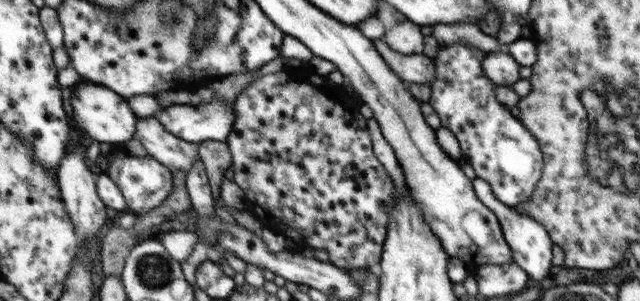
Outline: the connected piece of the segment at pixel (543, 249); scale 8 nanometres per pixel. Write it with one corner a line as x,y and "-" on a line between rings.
475,177
472,179
472,184
480,202
483,202
498,217
498,222
501,226
506,243
512,250
514,263
519,268
522,268
522,270
525,270
529,274
531,280
534,280
534,278
540,280
540,278
544,278
546,274
555,272
552,265
552,248
554,248
554,242
550,239
544,226
539,224
538,221
530,218
527,214
521,214
517,212
517,209
514,209
514,207
498,200
491,186
485,180

